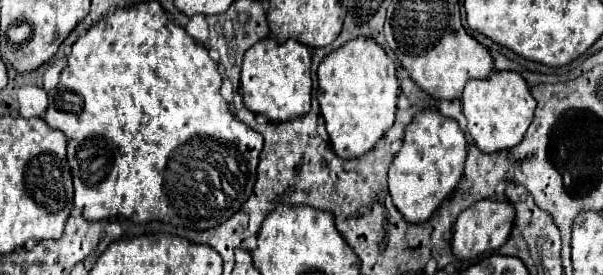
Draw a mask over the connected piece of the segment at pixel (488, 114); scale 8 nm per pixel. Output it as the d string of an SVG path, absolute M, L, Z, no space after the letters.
M493 72L487 80L469 80L461 102L467 118L467 132L481 152L499 152L519 144L535 112L535 98L517 72Z

